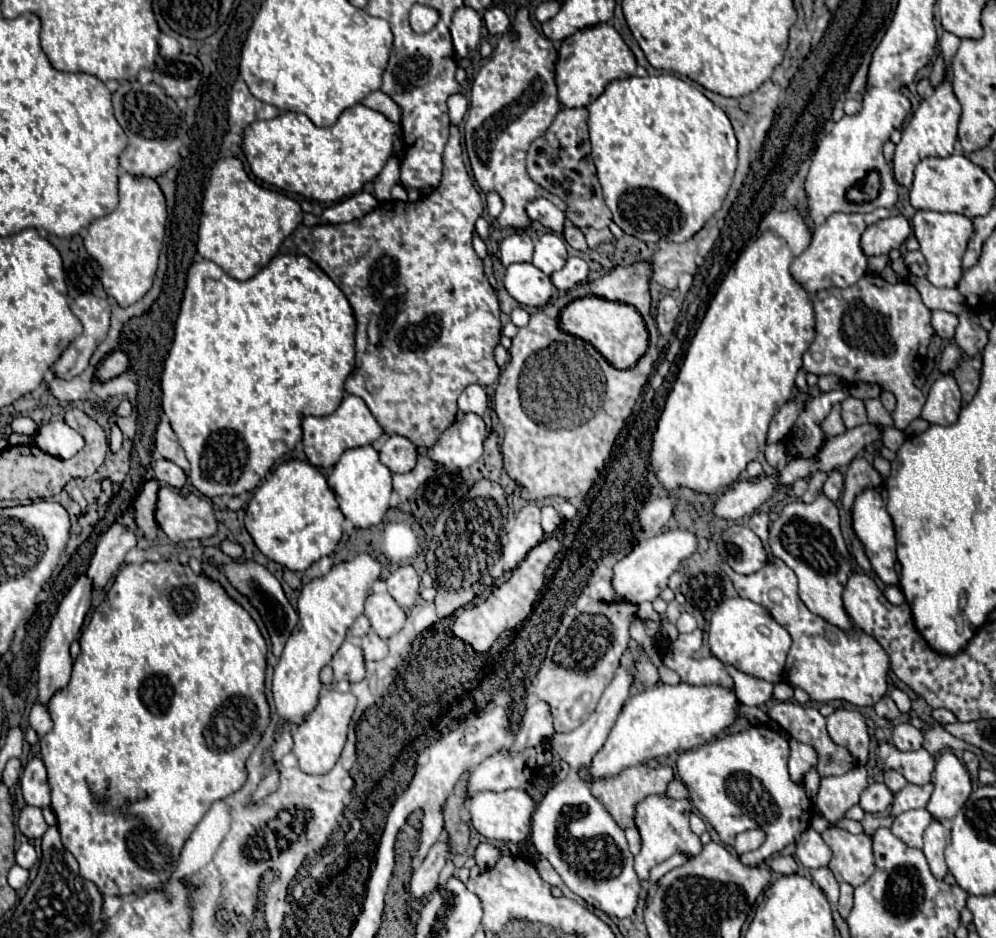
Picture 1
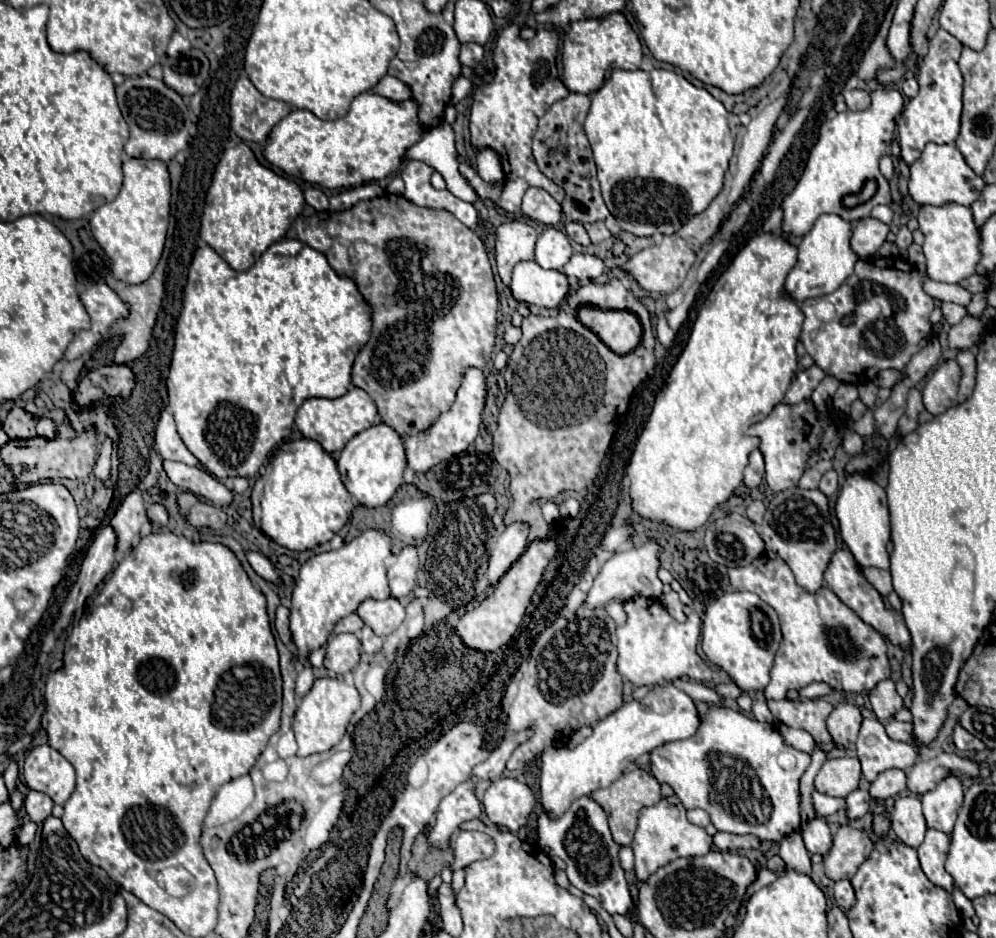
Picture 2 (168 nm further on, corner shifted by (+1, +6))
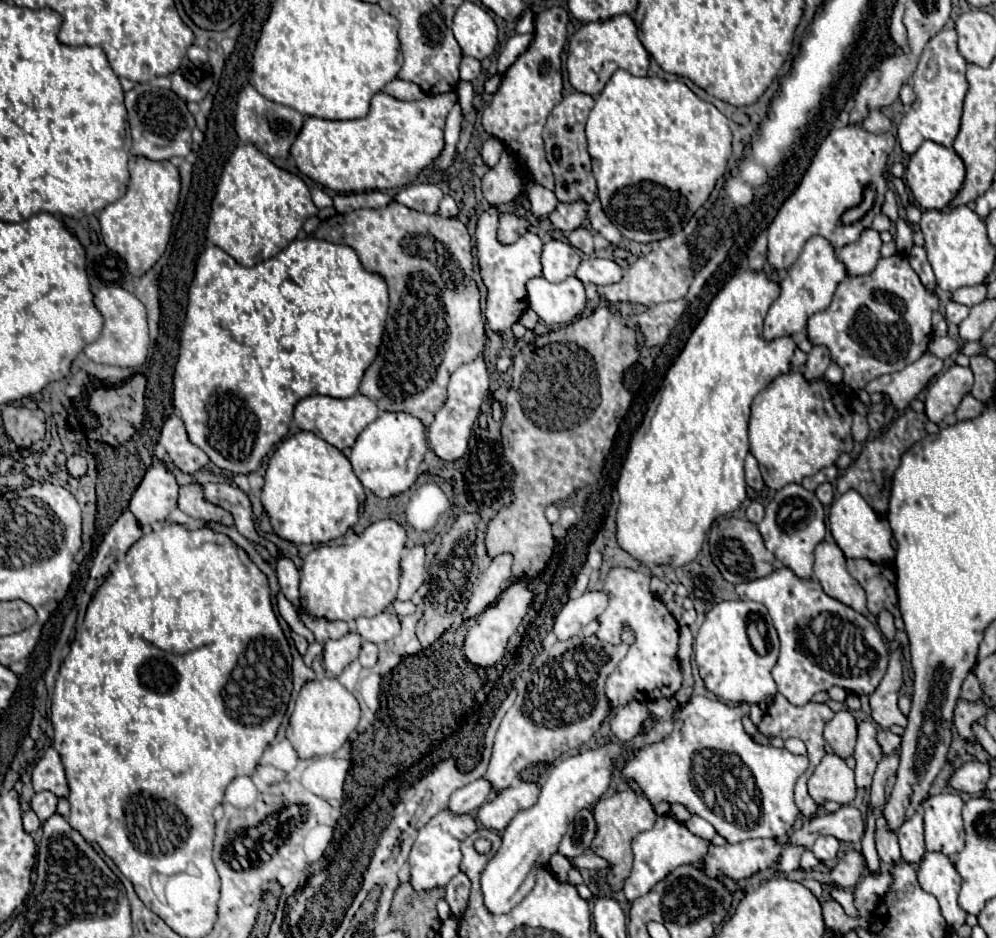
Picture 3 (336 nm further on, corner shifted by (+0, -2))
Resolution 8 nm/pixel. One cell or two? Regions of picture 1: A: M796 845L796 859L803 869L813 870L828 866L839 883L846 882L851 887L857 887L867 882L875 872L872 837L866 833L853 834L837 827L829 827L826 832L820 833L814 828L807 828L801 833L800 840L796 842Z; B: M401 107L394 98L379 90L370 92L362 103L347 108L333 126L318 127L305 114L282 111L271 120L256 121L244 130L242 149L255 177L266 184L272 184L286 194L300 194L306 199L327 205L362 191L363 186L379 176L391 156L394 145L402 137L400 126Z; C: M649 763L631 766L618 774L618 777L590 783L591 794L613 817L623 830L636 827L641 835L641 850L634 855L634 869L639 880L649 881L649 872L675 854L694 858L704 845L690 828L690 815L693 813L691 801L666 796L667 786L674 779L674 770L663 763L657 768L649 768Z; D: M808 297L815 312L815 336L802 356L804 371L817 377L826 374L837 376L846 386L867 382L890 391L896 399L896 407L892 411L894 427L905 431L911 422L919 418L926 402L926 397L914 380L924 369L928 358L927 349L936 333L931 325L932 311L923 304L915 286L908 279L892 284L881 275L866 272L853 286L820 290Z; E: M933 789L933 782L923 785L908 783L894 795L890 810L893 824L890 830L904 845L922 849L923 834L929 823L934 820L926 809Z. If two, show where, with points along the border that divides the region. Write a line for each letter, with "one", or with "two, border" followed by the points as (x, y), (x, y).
A: two, border (822, 833), (821, 837), (831, 851), (828, 865)
B: two, border (361, 103), (380, 111), (393, 121), (399, 123)
C: two, border (665, 795), (653, 794), (647, 796), (635, 807), (633, 822), (636, 826)
D: one
E: two, border (925, 807), (907, 809), (893, 817)

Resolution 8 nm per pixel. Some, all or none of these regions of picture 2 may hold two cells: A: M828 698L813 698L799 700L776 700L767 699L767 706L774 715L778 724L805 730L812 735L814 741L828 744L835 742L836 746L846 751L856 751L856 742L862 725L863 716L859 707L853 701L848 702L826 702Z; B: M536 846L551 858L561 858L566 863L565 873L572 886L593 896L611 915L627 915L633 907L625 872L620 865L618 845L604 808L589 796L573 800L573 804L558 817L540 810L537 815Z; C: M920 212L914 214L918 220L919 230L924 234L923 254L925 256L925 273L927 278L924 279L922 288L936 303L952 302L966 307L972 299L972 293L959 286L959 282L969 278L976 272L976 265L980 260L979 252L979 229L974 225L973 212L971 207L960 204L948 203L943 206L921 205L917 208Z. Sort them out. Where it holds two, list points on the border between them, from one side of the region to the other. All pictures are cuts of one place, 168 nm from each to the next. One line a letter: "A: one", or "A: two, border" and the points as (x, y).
A: two, border (835, 704), (826, 718), (826, 729), (833, 741)
B: one
C: two, border (927, 277), (929, 276), (936, 281), (958, 283)

